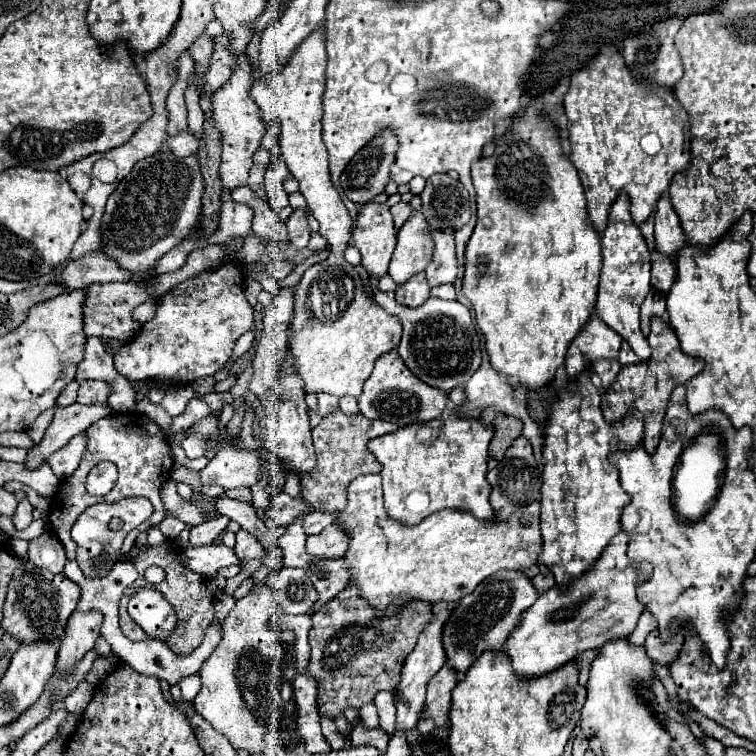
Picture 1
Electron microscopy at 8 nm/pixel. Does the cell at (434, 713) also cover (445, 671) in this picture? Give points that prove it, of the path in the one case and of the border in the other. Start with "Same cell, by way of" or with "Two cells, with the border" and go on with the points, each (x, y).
Same cell, by way of (441, 692)

